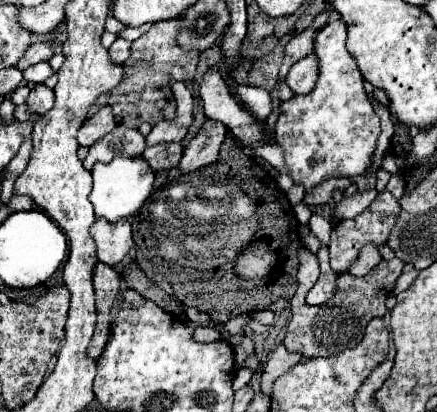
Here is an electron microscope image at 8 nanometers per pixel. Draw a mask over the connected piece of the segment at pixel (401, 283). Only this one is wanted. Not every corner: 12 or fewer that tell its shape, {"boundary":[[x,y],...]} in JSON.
{"boundary":[[420,271],[403,273],[396,281],[393,294],[408,289]]}

